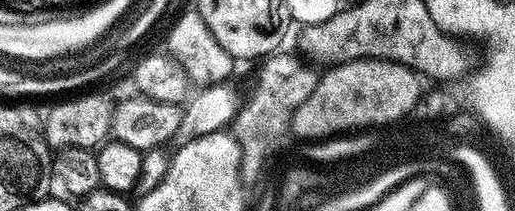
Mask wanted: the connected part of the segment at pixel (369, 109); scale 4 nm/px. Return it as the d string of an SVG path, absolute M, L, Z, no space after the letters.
M352 60L346 64L332 65L328 70L320 73L315 90L311 90L311 95L307 97L307 102L303 102L303 106L299 106L299 110L295 110L291 125L292 135L297 135L301 142L325 141L332 137L340 137L342 134L353 134L358 130L368 130L378 126L396 125L398 122L404 121L409 115L409 112L420 102L420 98L423 95L421 83L423 83L422 77L414 72L413 69L403 66L402 64L396 64L390 60Z

